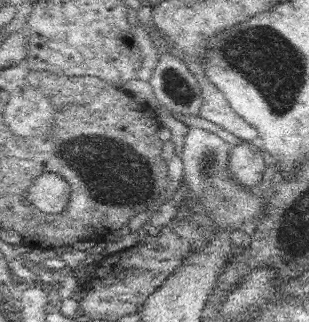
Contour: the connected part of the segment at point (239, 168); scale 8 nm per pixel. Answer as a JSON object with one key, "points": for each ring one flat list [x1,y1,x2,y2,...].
{"points":[[243,142,231,147,229,166,230,172,240,184,257,189,266,168,259,142]]}

